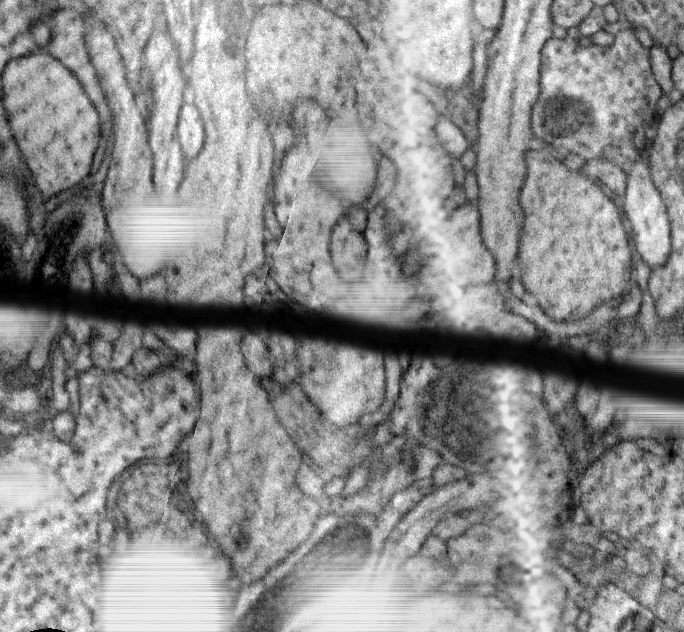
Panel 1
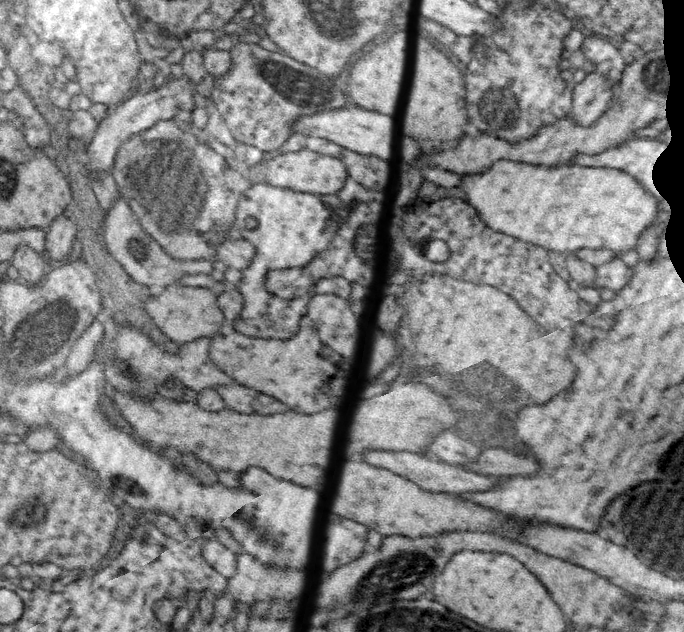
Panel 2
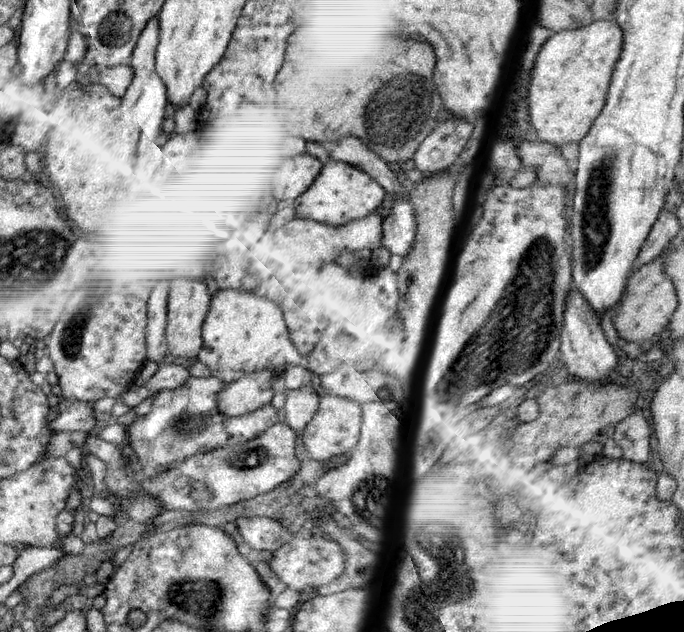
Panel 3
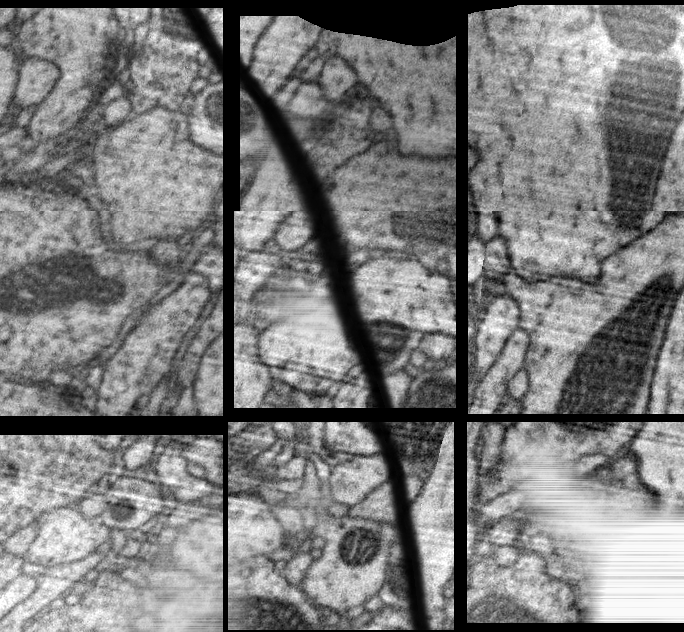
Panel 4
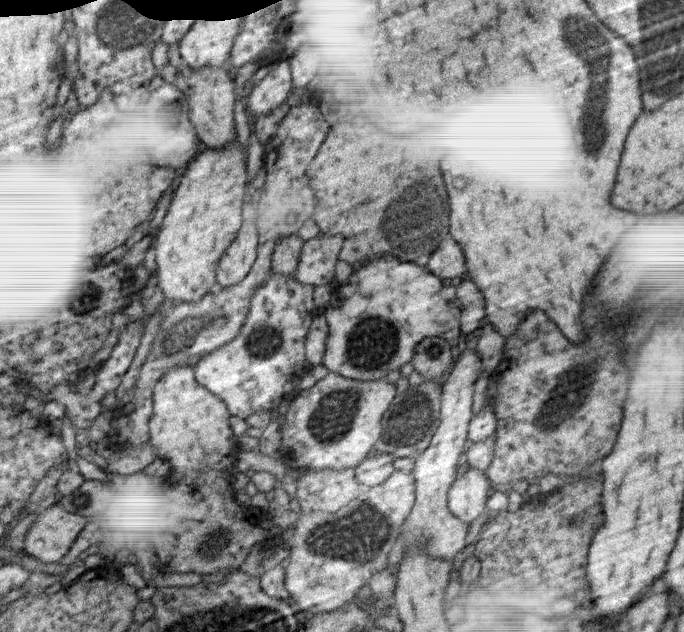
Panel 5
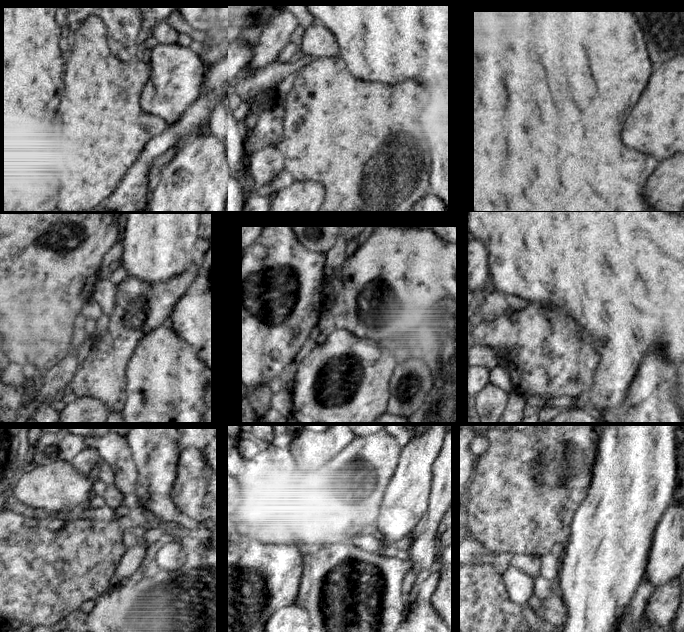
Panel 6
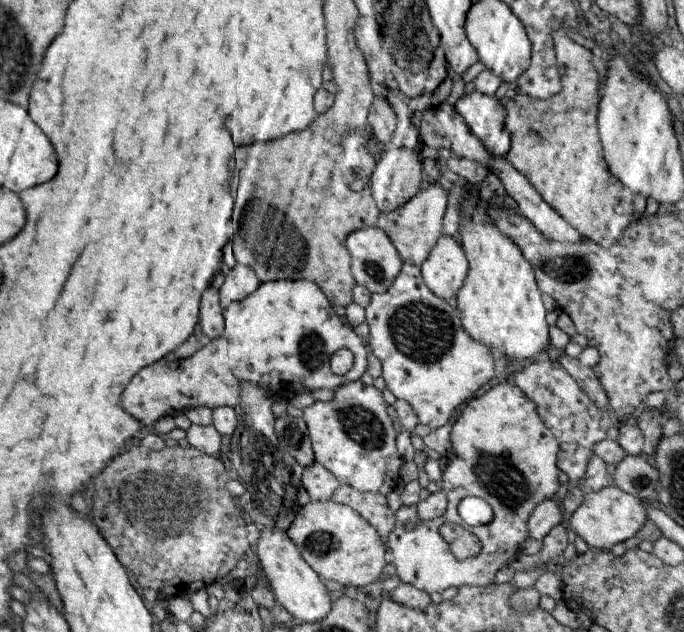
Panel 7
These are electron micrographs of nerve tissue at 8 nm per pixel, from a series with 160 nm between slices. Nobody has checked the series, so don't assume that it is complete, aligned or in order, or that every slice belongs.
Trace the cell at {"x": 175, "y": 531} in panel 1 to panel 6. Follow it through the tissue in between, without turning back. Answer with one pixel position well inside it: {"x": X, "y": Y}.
{"x": 475, "y": 598}

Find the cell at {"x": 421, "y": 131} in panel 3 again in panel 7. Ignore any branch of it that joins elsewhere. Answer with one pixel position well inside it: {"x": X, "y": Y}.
{"x": 300, "y": 198}

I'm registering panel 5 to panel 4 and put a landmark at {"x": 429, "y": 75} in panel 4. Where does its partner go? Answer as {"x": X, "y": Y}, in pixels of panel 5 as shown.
{"x": 402, "y": 38}

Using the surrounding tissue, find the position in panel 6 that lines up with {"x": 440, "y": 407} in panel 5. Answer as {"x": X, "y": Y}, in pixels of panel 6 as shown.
{"x": 449, "y": 359}

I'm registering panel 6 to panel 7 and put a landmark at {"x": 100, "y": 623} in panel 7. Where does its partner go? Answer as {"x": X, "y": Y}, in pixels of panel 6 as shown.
{"x": 605, "y": 585}

